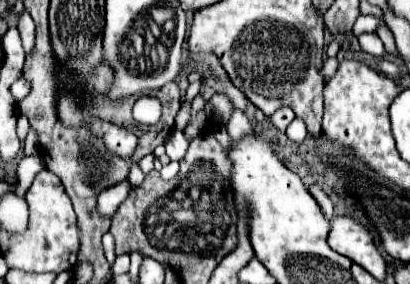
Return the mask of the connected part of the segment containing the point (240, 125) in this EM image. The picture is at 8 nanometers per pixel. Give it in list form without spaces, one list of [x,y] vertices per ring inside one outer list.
[[[242,110],[232,112],[230,120],[226,122],[226,130],[228,130],[228,134],[232,136],[234,142],[242,140],[248,134],[254,134],[254,130],[252,130],[252,126],[250,126],[250,122],[248,122],[248,118],[246,118],[246,114]]]

